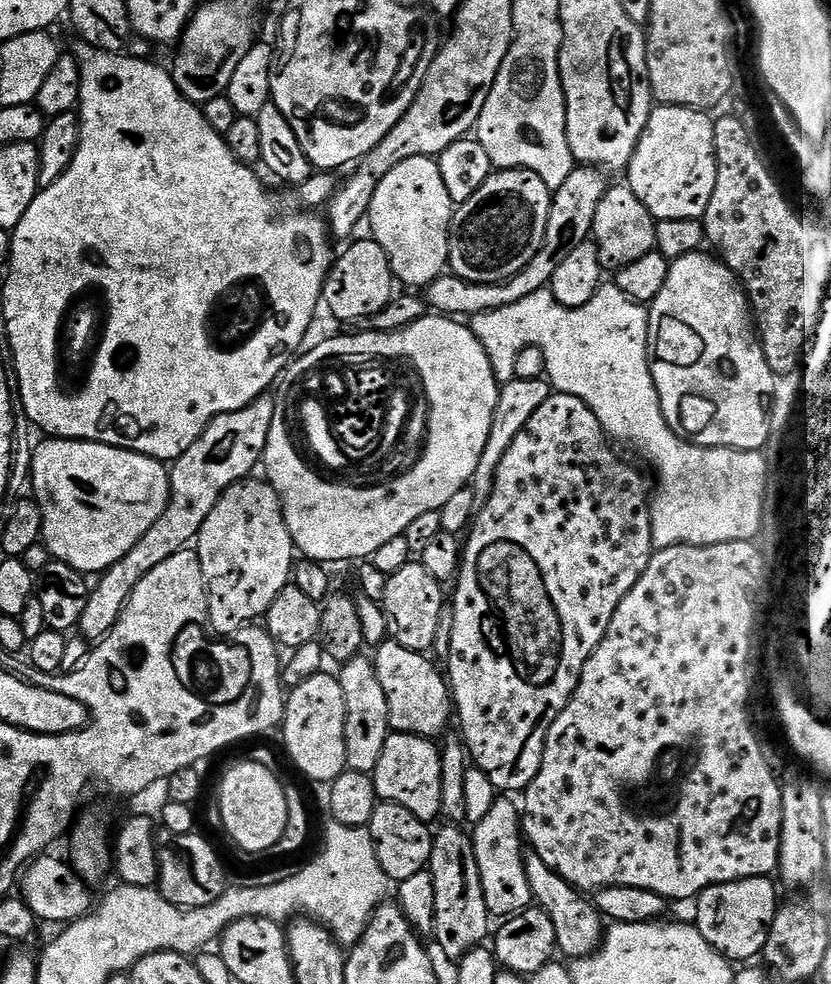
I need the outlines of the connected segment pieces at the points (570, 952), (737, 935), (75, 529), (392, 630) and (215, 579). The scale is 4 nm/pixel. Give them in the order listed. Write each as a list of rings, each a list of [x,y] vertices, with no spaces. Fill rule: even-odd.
[[[529,851],[524,858],[526,878],[530,882],[533,901],[554,922],[556,946],[561,953],[565,952],[572,960],[581,960],[584,956],[593,956],[604,942],[606,921],[600,915],[595,903],[581,889],[575,888],[566,878],[562,878],[538,854]]]
[[[767,876],[735,880],[734,882],[710,886],[705,892],[696,897],[694,901],[694,907],[696,907],[694,926],[700,931],[702,938],[706,938],[706,942],[710,942],[710,946],[714,946],[714,950],[718,950],[730,962],[737,962],[736,960],[752,962],[755,961],[752,960],[755,956],[759,957],[763,953],[766,938],[770,934],[770,926],[774,922],[778,907],[776,888],[771,884],[772,882]]]
[[[48,438],[45,441],[45,444],[35,445],[32,454],[32,475],[30,477],[31,491],[33,493],[36,491],[34,500],[41,508],[42,542],[50,550],[53,561],[69,564],[74,570],[85,574],[103,574],[107,568],[114,566],[114,562],[118,562],[123,556],[130,554],[130,550],[134,550],[134,546],[140,541],[142,534],[146,534],[146,530],[150,530],[150,526],[154,526],[154,522],[158,522],[158,518],[162,518],[168,501],[172,499],[172,477],[169,465],[165,461],[155,460],[146,454],[138,454],[125,448],[115,448],[109,444],[99,444],[93,440]]]
[[[409,562],[389,575],[382,607],[391,639],[406,646],[406,650],[428,654],[435,649],[436,635],[446,616],[446,588],[438,583],[430,570],[426,570],[426,566],[419,562]]]
[[[249,478],[226,489],[196,537],[194,551],[200,558],[204,584],[208,587],[208,623],[213,633],[224,638],[239,632],[249,622],[263,618],[270,610],[270,602],[274,602],[274,598],[278,598],[293,579],[294,545],[284,521],[284,512],[280,509],[278,494],[268,481]]]

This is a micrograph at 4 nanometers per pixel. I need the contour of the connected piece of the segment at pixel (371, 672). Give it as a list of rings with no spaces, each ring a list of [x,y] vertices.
[[[361,654],[355,656],[353,660],[347,660],[345,664],[339,669],[338,679],[340,685],[342,686],[342,694],[346,698],[346,762],[348,763],[348,768],[353,772],[363,772],[365,774],[375,773],[376,767],[378,766],[378,758],[382,754],[382,746],[386,746],[386,738],[390,734],[390,729],[388,726],[388,707],[386,706],[386,690],[382,690],[382,682],[378,678],[376,673],[376,665],[371,659],[367,660],[367,655]]]

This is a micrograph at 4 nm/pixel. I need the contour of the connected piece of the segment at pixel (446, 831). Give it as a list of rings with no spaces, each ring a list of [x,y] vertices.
[[[448,822],[432,838],[432,853],[428,868],[434,878],[434,930],[432,936],[446,959],[458,962],[470,950],[481,947],[489,939],[486,894],[482,894],[482,874],[474,854],[471,835],[460,826]]]

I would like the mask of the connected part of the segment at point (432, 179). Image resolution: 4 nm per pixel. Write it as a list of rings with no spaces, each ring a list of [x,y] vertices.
[[[430,156],[406,158],[406,162],[398,162],[394,170],[386,174],[378,182],[372,195],[366,217],[367,227],[372,227],[371,239],[386,250],[386,258],[392,267],[392,275],[397,281],[409,284],[409,289],[423,290],[430,282],[445,275],[448,268],[448,231],[452,225],[454,205],[450,193],[446,191],[446,182],[442,182],[442,170],[439,163]]]

